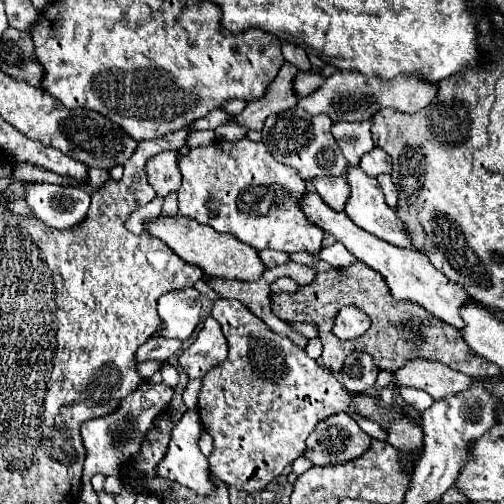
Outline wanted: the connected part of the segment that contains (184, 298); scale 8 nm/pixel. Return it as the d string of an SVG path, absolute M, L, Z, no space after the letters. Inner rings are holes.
M194 287L164 293L158 299L158 315L166 323L156 335L186 341L200 321L200 293Z

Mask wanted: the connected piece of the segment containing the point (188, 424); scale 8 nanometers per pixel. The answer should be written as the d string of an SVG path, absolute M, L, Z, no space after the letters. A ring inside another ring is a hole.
M190 409L184 413L184 417L178 421L178 425L172 429L172 441L168 445L168 453L166 457L160 461L158 465L158 477L164 477L164 479L170 479L170 481L176 481L196 493L202 493L202 495L208 495L214 491L214 485L210 481L210 467L208 467L208 459L202 455L200 447L198 447L198 439L202 435L202 423L200 423L200 417L198 417L198 411L196 409Z

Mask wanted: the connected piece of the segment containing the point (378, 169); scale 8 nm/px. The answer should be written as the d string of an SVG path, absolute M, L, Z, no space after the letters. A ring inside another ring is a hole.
M374 149L370 153L364 153L360 159L360 167L370 175L370 177L378 177L382 173L390 173L392 171L392 163L390 163L390 155L384 149Z

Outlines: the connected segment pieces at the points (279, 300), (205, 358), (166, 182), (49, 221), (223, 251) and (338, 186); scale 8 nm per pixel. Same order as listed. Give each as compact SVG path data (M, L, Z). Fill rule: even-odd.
M360 261L350 267L334 267L330 271L316 273L314 281L308 285L298 287L294 293L276 293L270 295L272 301L272 313L278 315L282 321L298 323L298 321L314 321L320 325L320 339L324 345L322 353L322 365L330 371L340 371L344 365L344 357L348 357L352 351L364 351L374 357L374 363L378 369L400 369L412 359L428 359L428 361L440 361L442 365L460 371L472 379L478 377L502 377L500 369L486 359L478 357L462 339L460 331L444 321L436 321L424 307L412 301L396 301L390 295L390 289L380 273L370 269L368 265L362 265ZM354 305L362 313L366 313L372 319L372 325L368 331L352 341L342 341L332 333L334 319L342 307Z
M208 317L196 335L196 341L182 353L180 365L190 379L196 379L204 377L210 367L222 363L226 355L226 337L220 331L220 325L212 317Z
M162 151L146 163L148 183L156 191L156 197L166 197L168 193L178 191L182 179L178 169L178 157L178 151Z
M50 183L26 185L26 203L34 215L52 229L72 229L86 219L90 195L82 187Z
M158 215L156 219L144 221L144 227L152 237L158 237L160 241L164 241L180 259L184 259L192 265L198 265L206 273L206 277L256 281L264 271L264 263L260 261L258 251L254 247L244 245L234 235L218 233L212 227L206 227L206 225L202 225L190 217Z
M316 177L310 181L310 187L324 199L326 205L330 205L336 211L344 211L344 203L350 195L350 187L346 185L346 177Z

